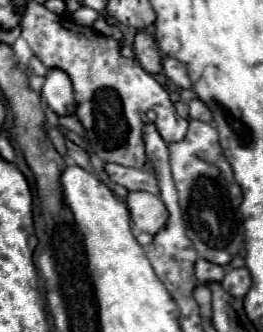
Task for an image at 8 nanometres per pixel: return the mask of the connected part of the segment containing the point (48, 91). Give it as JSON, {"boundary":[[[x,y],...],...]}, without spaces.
{"boundary":[[[50,69],[46,75],[46,83],[42,87],[42,97],[46,99],[48,107],[58,115],[72,115],[74,113],[74,91],[72,81],[62,69]]]}

